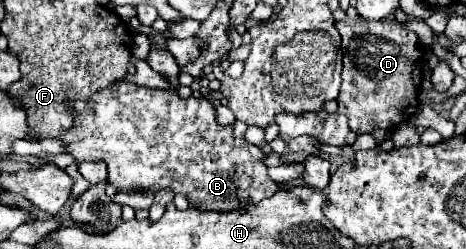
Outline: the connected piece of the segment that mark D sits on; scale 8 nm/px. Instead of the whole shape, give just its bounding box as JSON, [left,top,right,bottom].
[336,18,424,134]

